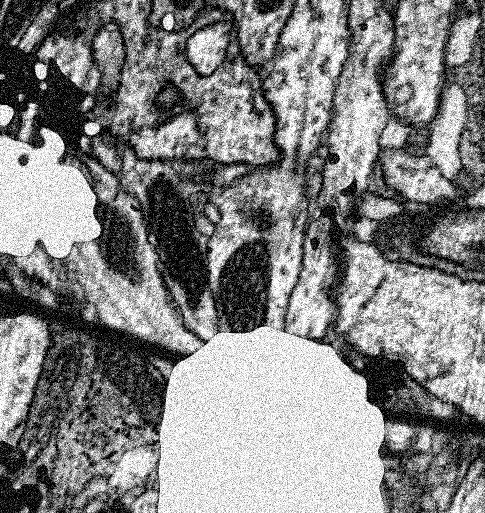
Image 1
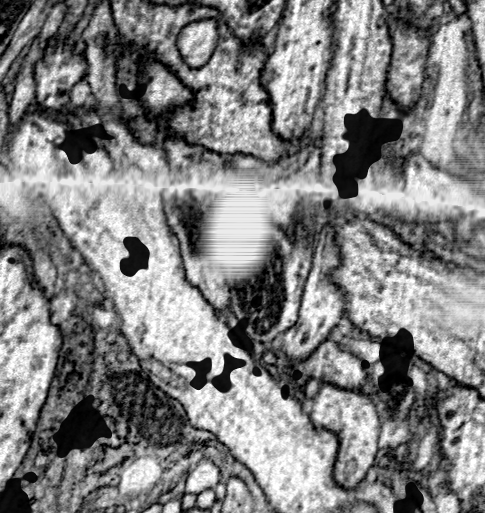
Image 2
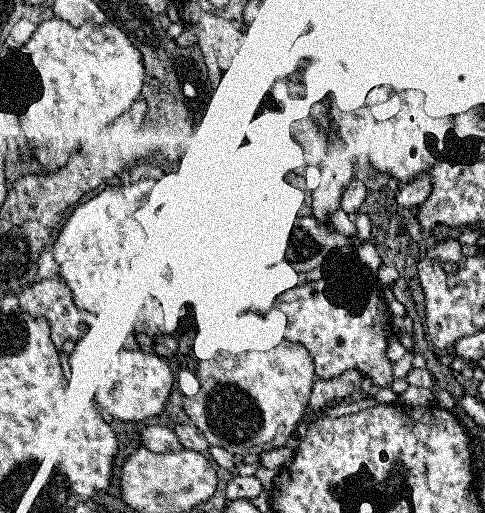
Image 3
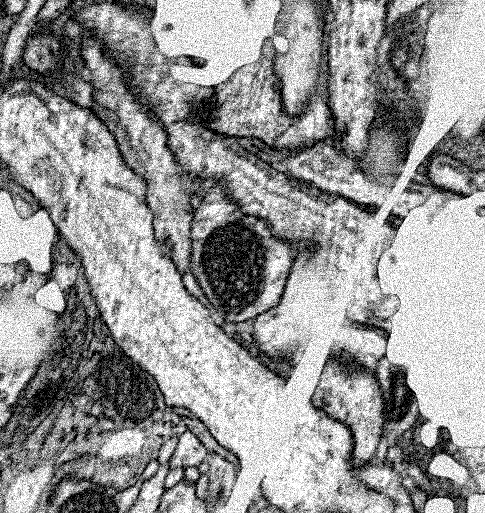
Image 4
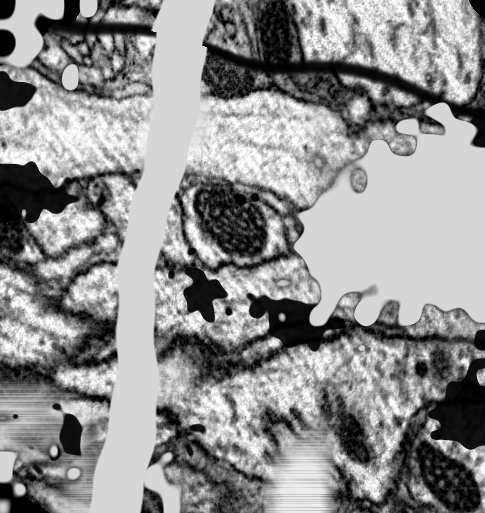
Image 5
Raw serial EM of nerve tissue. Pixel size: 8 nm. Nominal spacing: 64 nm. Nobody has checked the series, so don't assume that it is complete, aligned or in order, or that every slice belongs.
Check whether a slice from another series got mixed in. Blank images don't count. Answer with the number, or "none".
3

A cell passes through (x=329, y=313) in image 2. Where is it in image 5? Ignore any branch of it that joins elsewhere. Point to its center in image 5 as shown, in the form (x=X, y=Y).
(x=114, y=196)

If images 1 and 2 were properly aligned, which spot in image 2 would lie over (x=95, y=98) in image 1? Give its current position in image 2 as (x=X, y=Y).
(x=89, y=87)

